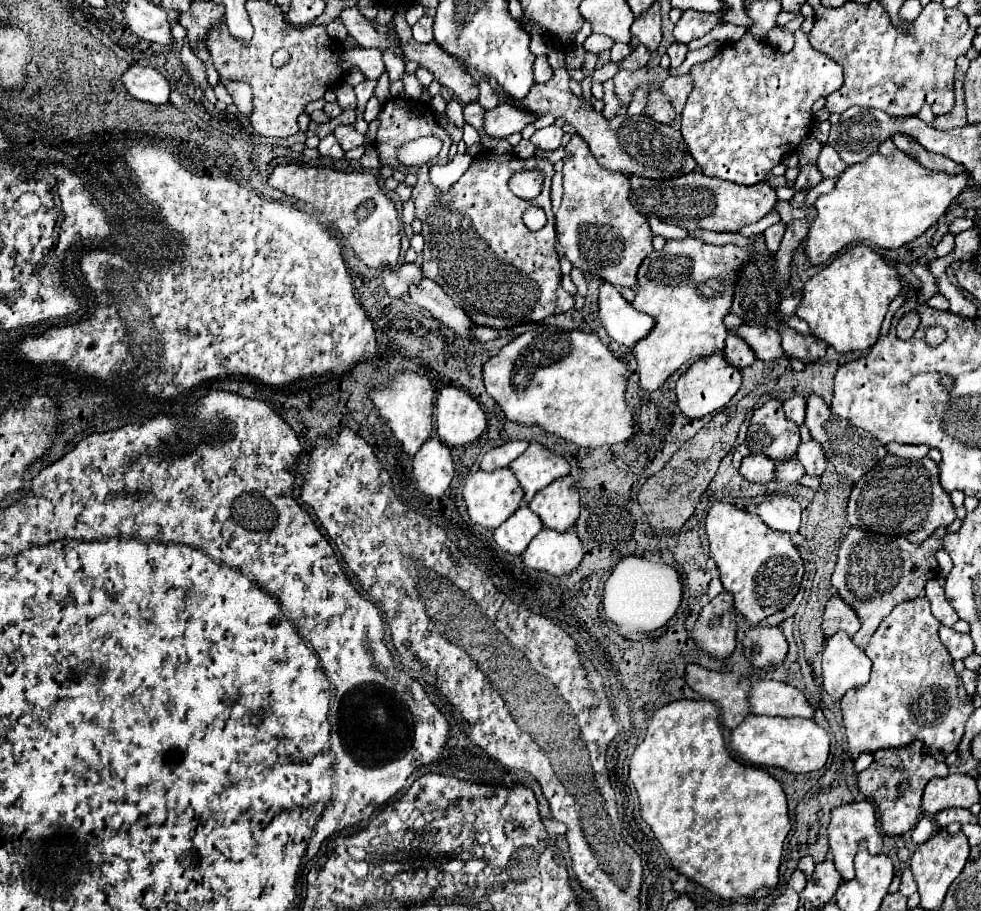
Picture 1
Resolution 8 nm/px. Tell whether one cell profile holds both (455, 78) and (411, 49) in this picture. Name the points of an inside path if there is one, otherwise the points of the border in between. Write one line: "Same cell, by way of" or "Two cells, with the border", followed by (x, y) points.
Same cell, by way of (436, 56)

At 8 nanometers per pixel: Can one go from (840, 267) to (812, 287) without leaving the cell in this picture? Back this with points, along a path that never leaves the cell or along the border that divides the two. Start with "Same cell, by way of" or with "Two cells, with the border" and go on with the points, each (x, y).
Same cell, by way of (830, 284)

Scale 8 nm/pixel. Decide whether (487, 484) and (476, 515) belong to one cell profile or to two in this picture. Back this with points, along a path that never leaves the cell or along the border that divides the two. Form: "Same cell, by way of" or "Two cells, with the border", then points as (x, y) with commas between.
Same cell, by way of (486, 501)

